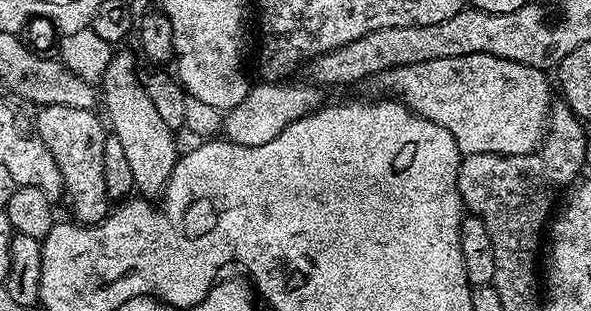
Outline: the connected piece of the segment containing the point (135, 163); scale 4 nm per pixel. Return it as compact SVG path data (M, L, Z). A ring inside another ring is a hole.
M120 51L113 52L104 72L102 105L104 101L111 136L116 137L118 143L122 143L122 151L130 163L133 186L144 195L159 194L168 184L172 169L176 166L177 134L170 127L166 127L166 123L162 123L154 103L150 103L150 95L144 90L141 74L136 74L136 59L138 60L136 53L134 55Z

